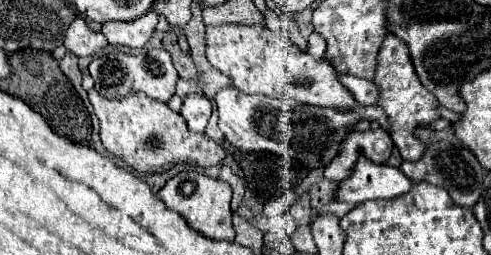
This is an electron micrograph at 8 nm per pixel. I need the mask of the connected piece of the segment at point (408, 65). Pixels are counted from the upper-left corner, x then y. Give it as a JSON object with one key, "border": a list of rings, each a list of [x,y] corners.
{"border":[[[388,34],[382,42],[380,54],[378,54],[378,70],[374,76],[374,84],[380,88],[380,106],[392,120],[392,140],[398,146],[404,160],[418,160],[424,152],[424,144],[418,142],[414,136],[416,124],[432,124],[440,120],[440,104],[420,82],[414,74],[414,64],[410,62],[410,50],[406,50],[406,44],[396,36]]]}

